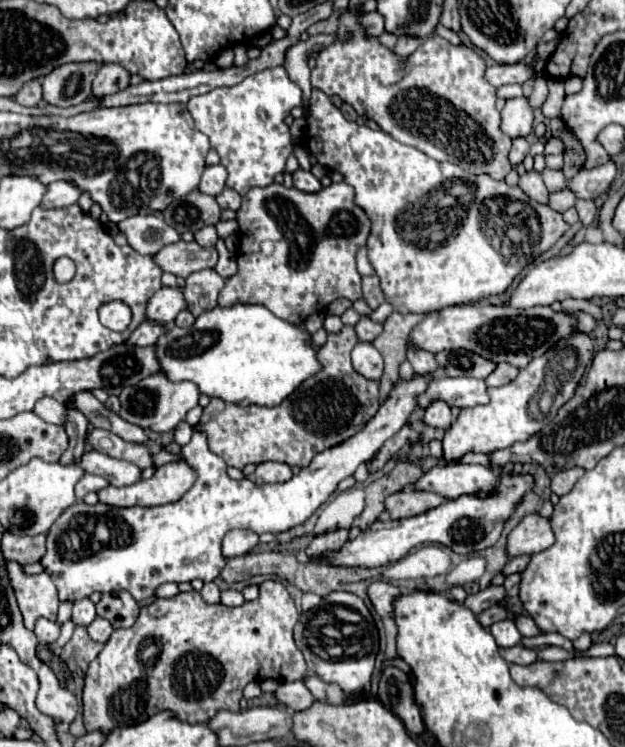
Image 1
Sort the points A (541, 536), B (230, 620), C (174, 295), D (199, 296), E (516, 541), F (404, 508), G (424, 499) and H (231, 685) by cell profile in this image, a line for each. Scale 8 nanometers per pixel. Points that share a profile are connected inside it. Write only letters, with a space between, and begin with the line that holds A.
A E
B H
C
D
F G

